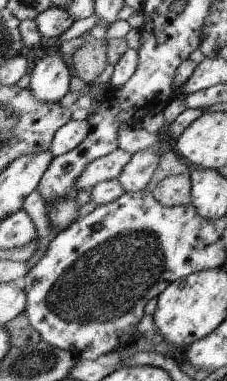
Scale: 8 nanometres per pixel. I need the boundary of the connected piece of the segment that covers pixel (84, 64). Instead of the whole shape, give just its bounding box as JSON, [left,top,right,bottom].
[70,38,107,86]

